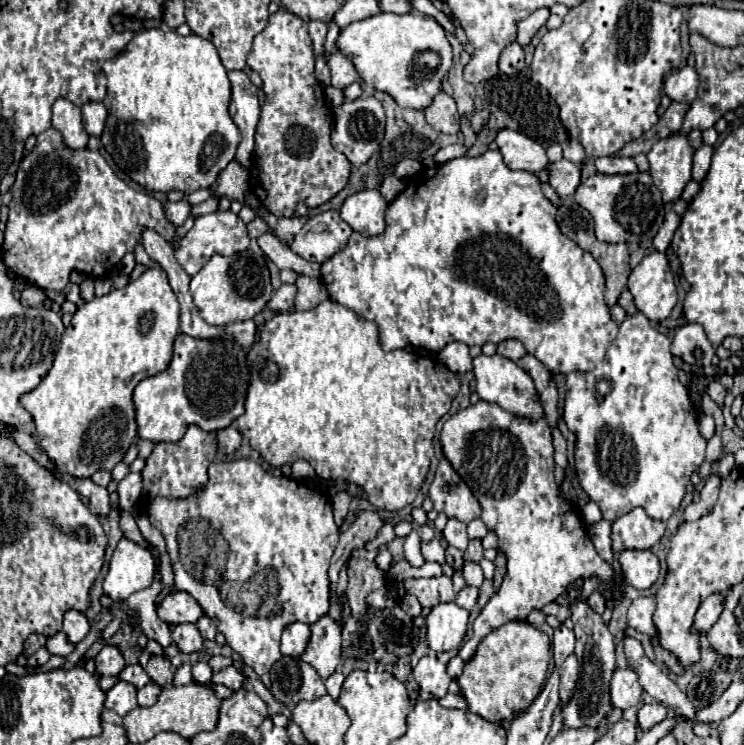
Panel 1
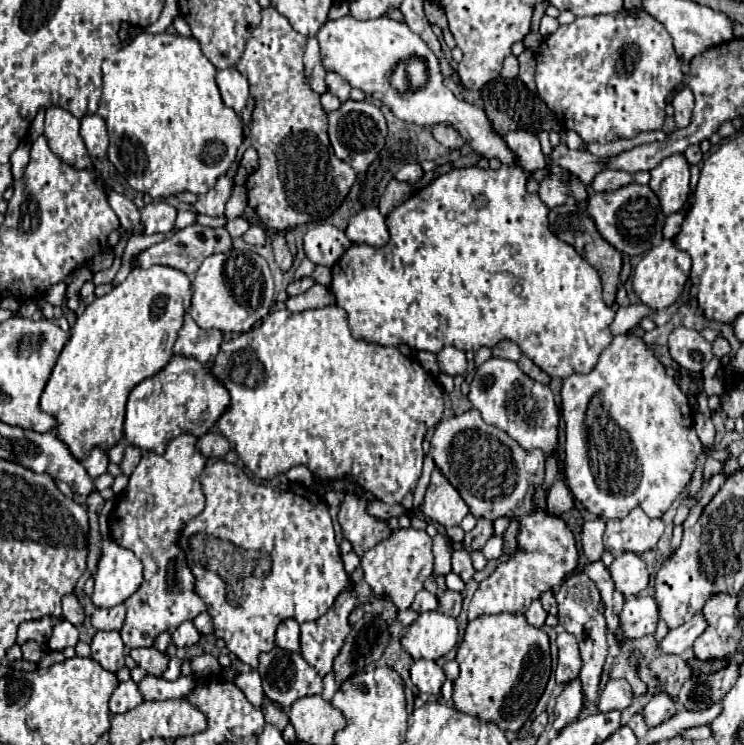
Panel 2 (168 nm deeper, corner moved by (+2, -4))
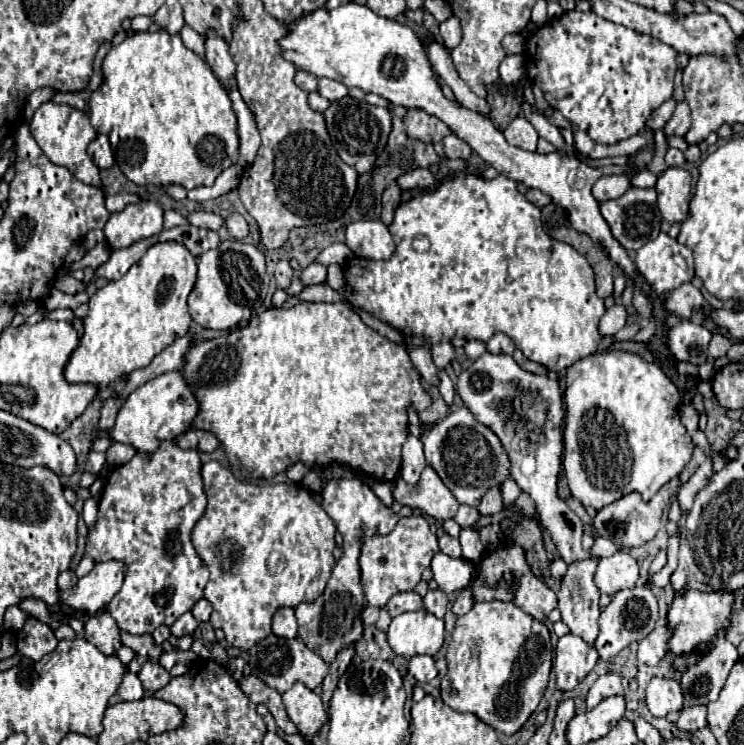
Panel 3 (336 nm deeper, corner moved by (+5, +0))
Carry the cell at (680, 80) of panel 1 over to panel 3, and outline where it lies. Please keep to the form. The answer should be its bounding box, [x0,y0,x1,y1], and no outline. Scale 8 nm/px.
[663,102,691,138]

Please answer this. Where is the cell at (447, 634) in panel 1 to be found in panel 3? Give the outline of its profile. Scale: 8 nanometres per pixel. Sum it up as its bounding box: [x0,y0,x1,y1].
[387,610,445,658]

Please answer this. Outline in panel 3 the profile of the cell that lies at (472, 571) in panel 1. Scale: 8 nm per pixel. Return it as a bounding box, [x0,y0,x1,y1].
[439,532,461,558]

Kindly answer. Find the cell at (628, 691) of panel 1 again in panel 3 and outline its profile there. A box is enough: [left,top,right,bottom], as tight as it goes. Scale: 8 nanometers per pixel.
[585,674,623,710]

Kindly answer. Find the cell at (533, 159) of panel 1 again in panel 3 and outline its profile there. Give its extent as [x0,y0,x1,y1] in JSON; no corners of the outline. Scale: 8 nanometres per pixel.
[505,116,537,152]

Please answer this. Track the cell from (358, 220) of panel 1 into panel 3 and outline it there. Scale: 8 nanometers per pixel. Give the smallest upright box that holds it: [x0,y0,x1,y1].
[347,220,395,260]

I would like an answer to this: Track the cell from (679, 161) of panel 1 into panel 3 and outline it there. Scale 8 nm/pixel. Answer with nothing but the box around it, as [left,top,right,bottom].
[655,168,691,224]

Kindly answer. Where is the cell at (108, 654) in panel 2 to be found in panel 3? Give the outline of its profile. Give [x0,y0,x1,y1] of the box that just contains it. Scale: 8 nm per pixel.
[85,612,121,656]

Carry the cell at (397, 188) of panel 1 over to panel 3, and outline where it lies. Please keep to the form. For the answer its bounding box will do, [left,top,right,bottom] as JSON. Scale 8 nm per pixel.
[381,184,401,226]

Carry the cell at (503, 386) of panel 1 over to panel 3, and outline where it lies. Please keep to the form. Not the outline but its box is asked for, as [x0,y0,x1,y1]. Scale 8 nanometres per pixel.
[457,352,591,564]

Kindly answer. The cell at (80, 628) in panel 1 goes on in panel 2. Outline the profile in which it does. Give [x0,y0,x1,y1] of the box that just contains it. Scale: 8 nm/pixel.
[62,594,84,626]

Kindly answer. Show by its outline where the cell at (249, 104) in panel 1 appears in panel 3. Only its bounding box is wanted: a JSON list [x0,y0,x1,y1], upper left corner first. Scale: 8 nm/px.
[205,30,235,88]

